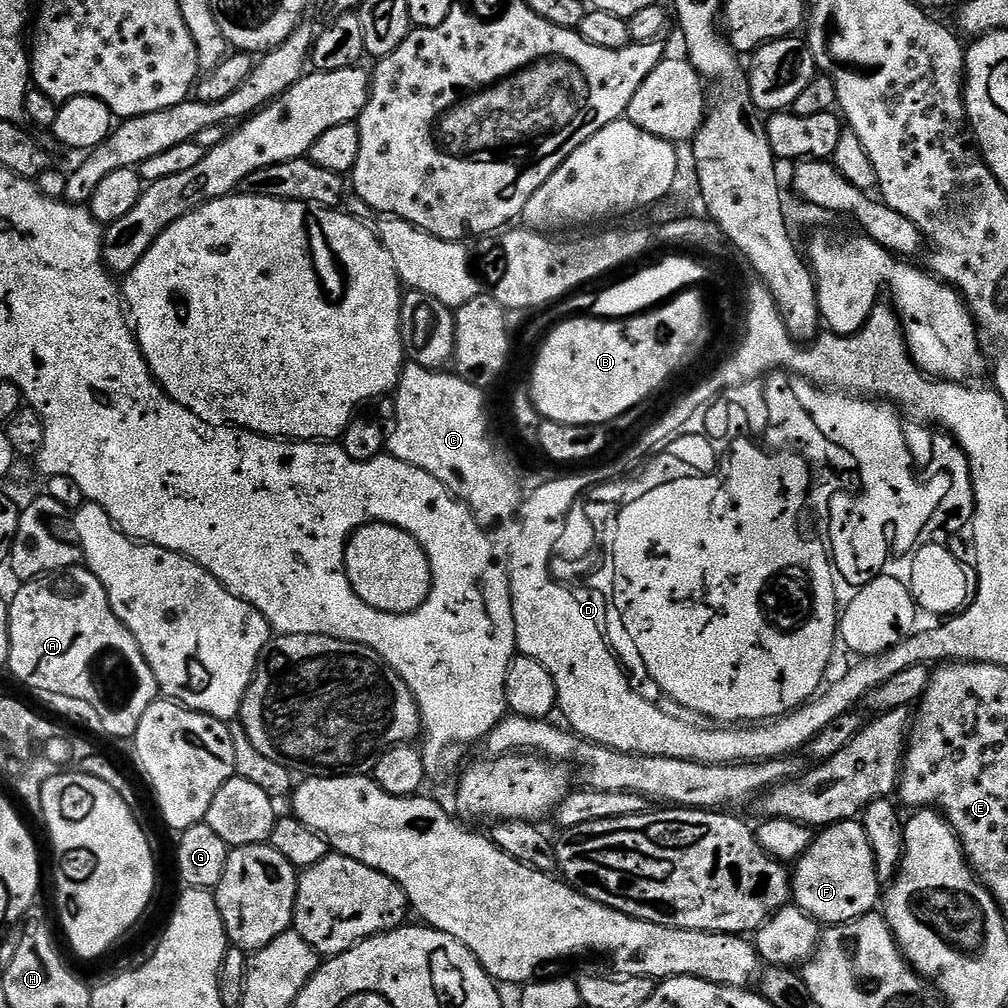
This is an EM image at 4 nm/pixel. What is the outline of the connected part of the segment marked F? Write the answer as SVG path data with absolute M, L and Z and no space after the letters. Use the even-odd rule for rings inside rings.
M859 819L839 820L813 835L811 846L795 861L794 871L790 876L790 896L795 907L801 908L807 916L824 926L849 924L859 916L867 916L877 907L882 896L882 882L876 873L876 863L864 825Z

